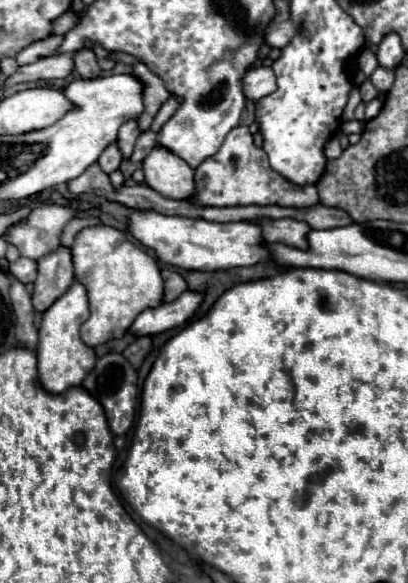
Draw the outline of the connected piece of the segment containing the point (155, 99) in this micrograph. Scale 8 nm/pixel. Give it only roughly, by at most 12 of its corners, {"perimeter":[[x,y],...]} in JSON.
{"perimeter":[[145,63],[133,73],[145,85],[145,113],[139,117],[139,131],[147,131],[159,107],[171,97],[163,81]]}

